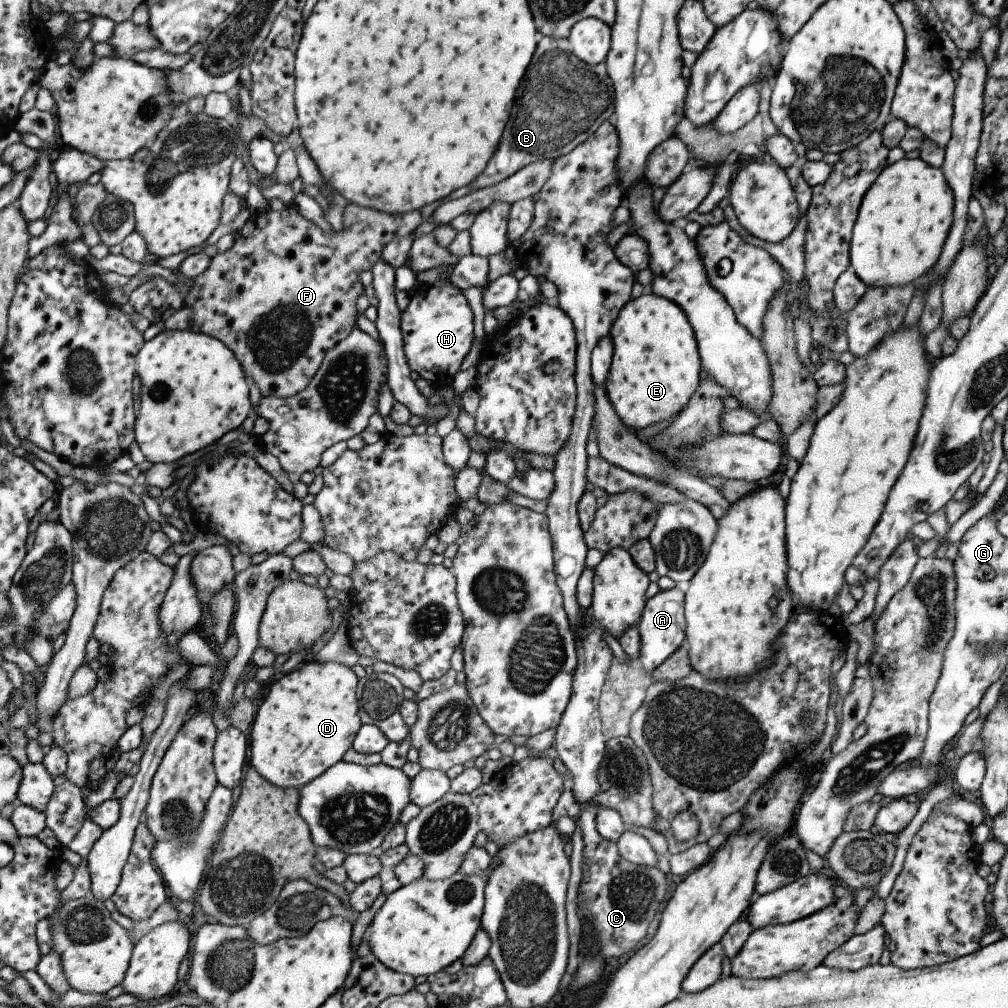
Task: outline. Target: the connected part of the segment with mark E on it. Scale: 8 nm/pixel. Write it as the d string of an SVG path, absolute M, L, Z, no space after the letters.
M649 292L629 299L618 312L608 332L614 347L604 391L619 420L633 431L638 431L669 416L675 416L699 384L700 358L694 332L683 311L670 300Z

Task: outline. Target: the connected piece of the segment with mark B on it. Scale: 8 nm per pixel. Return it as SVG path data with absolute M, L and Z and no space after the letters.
M542 35L535 45L535 52L531 56L531 62L519 82L517 98L513 102L513 114L507 120L503 134L499 138L497 148L487 161L485 168L473 180L473 189L491 186L505 180L520 168L529 163L540 161L549 157L556 159L571 152L578 144L581 144L597 127L613 114L613 90L612 82L606 73L604 62L588 65L579 60L570 48L570 42L565 39L551 38Z

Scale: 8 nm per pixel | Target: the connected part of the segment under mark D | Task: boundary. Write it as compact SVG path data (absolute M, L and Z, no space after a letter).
M304 659L288 665L265 685L261 702L256 704L256 714L247 732L250 736L250 766L271 784L297 789L341 761L362 725L356 703L357 681L349 667L337 662L321 663Z

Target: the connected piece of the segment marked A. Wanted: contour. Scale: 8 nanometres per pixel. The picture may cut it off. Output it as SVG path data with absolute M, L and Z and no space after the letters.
M673 587L659 591L646 599L641 616L636 624L640 636L639 660L643 670L650 673L671 653L684 645L684 592Z

